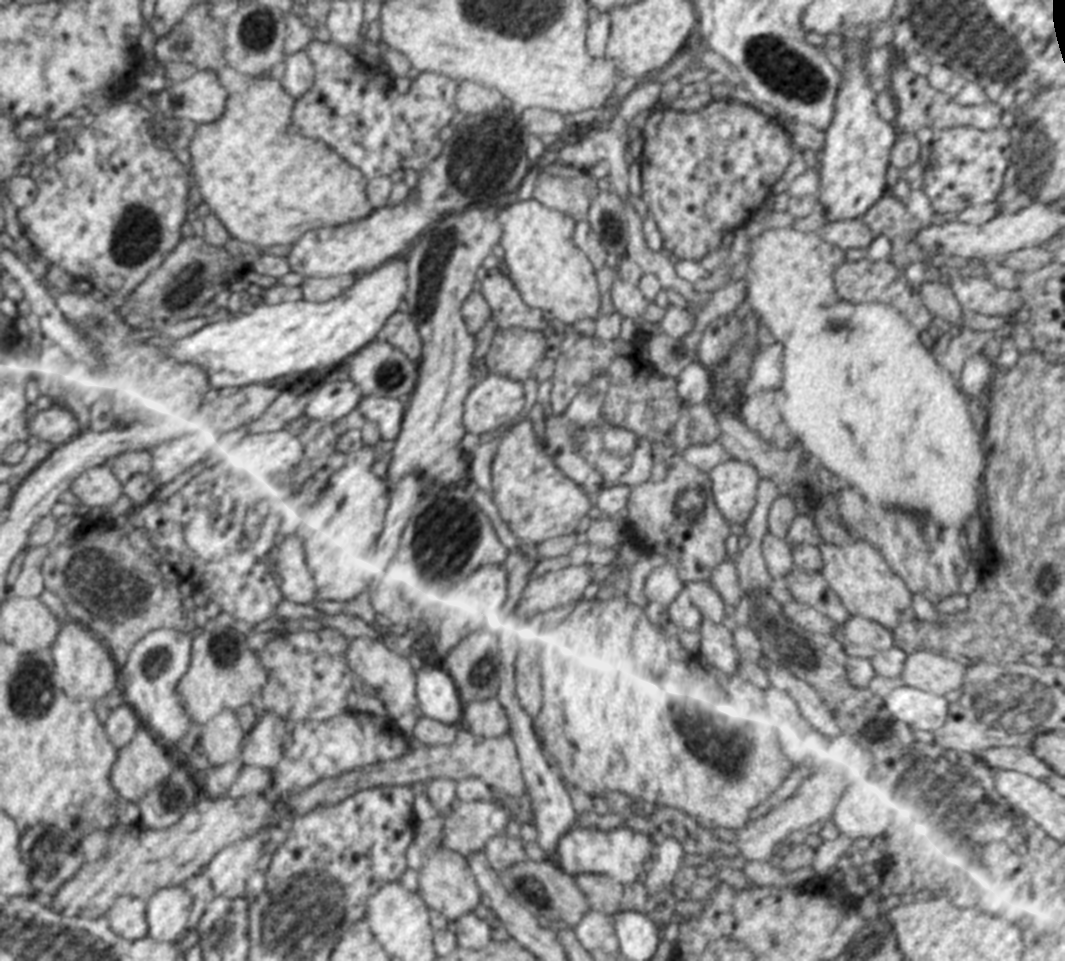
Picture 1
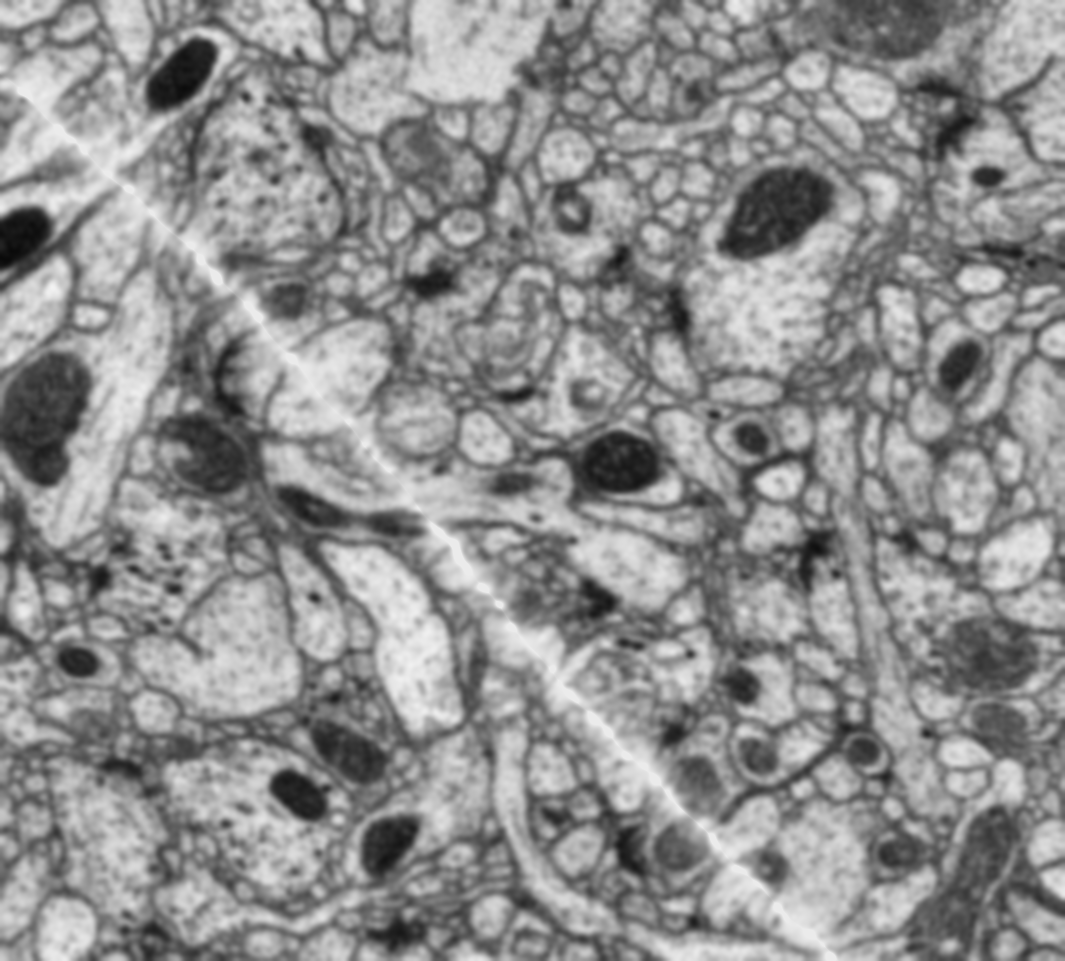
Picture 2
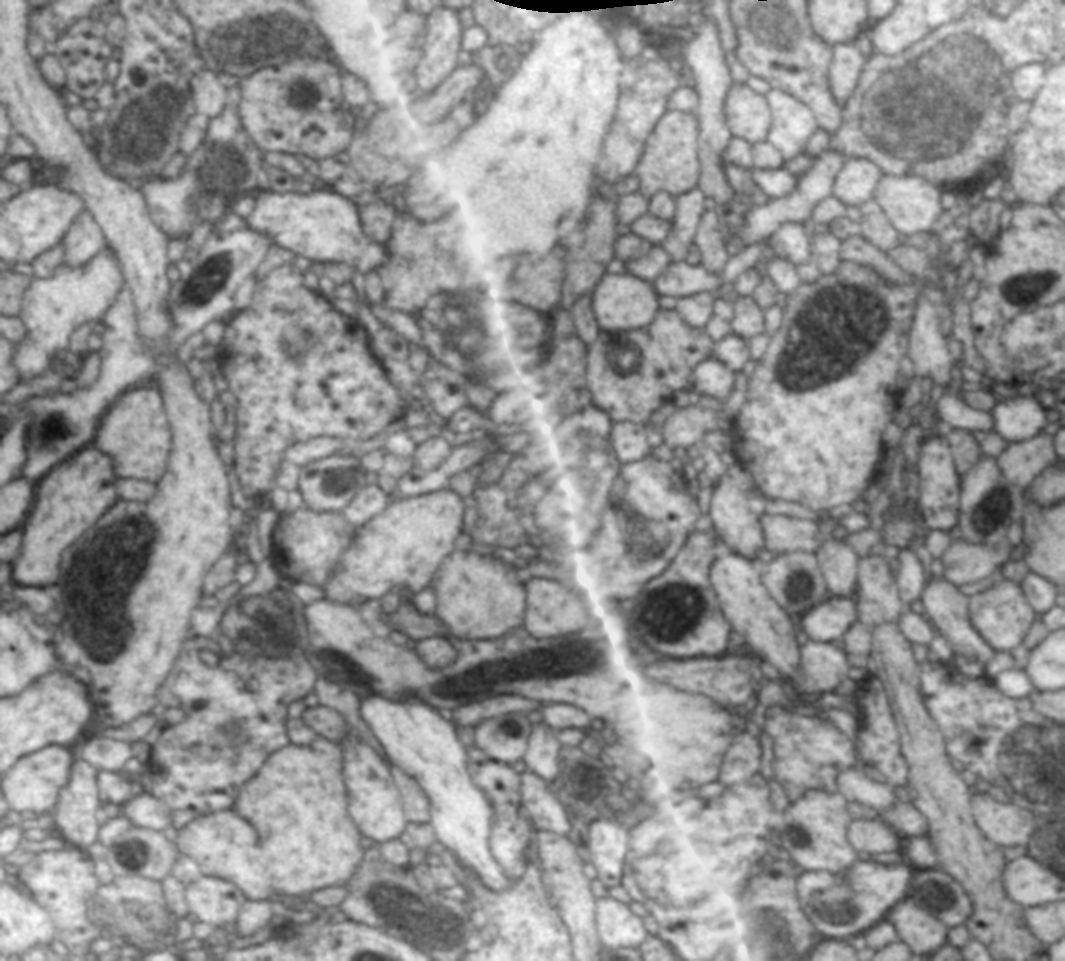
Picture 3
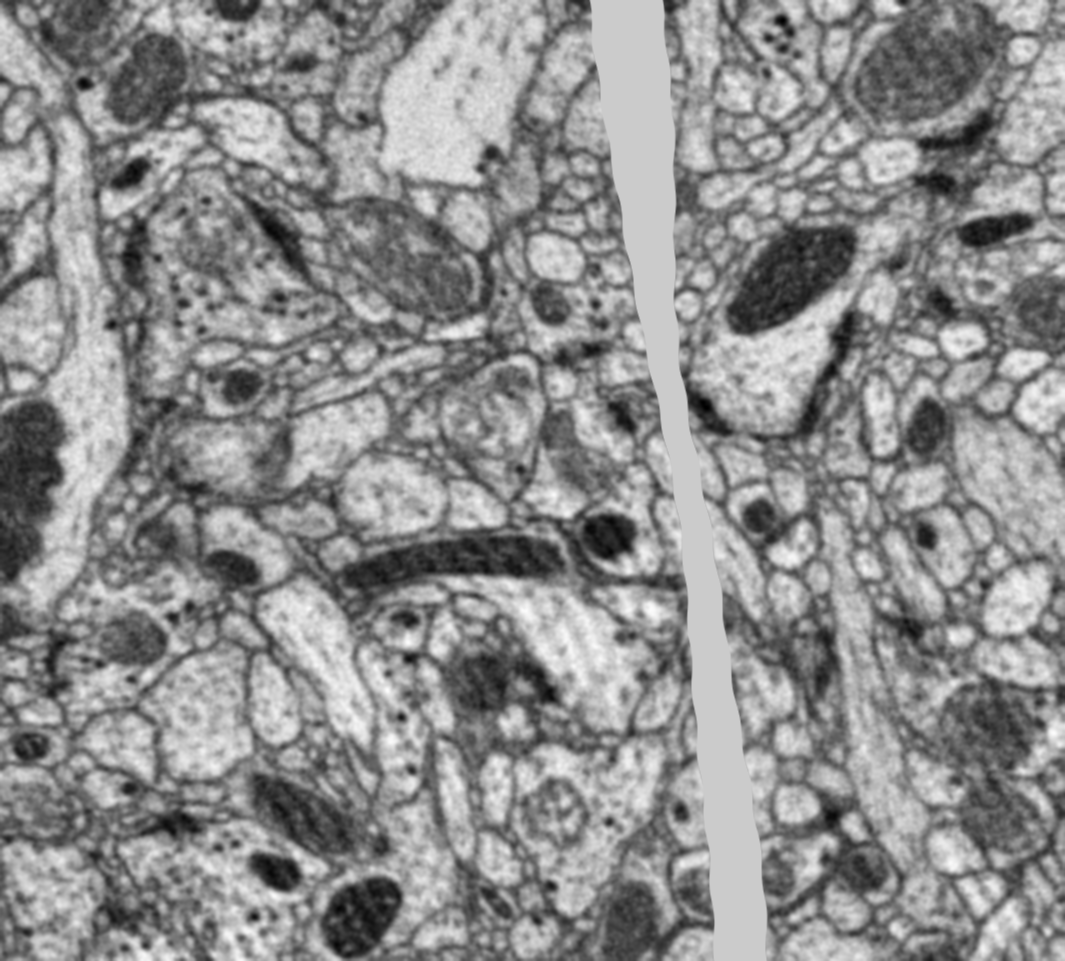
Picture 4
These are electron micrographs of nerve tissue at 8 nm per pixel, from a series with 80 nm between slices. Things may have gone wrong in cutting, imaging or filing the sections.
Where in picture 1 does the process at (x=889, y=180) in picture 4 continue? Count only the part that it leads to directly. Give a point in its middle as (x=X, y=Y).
(x=865, y=810)

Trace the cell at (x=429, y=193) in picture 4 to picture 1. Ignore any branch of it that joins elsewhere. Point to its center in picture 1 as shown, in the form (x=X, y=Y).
(x=766, y=370)

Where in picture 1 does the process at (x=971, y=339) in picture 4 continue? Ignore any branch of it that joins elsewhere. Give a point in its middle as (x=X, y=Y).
(x=638, y=937)

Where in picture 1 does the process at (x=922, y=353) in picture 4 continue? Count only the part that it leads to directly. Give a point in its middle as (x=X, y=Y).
(x=668, y=857)

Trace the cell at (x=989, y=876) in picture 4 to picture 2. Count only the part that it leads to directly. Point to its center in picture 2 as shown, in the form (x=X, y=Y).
(x=966, y=784)

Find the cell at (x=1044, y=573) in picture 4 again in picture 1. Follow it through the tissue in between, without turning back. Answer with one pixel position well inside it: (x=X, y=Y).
(x=399, y=918)

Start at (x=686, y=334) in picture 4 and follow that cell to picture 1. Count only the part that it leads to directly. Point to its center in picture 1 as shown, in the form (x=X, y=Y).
(x=662, y=584)

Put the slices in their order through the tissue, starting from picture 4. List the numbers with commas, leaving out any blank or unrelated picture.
4, 3, 2, 1

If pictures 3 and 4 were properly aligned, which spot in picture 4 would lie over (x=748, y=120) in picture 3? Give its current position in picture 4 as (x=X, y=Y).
(x=736, y=92)

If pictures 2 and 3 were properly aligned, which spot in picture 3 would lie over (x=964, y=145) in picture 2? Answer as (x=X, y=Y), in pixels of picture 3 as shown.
(x=1000, y=254)

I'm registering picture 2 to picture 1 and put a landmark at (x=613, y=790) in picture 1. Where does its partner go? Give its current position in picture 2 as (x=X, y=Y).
(x=833, y=307)

